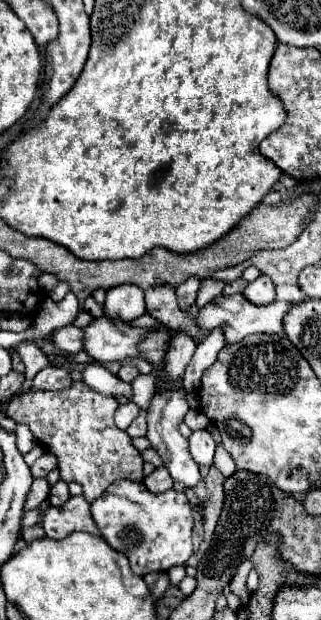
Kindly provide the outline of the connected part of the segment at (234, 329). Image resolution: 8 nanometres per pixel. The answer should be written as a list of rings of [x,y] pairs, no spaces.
[[[243,294],[217,296],[217,300],[209,302],[205,308],[199,310],[195,322],[205,330],[213,330],[213,328],[221,326],[225,332],[225,340],[229,344],[233,344],[233,342],[241,342],[245,336],[259,334],[259,332],[261,334],[281,334],[283,332],[283,318],[285,318],[287,310],[291,310],[291,308],[293,308],[291,302],[279,302],[279,300],[265,304],[265,306],[255,306]]]

